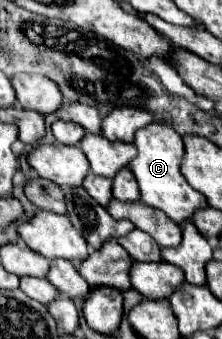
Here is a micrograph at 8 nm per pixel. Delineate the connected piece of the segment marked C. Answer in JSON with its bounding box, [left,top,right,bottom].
[129,124,205,224]

